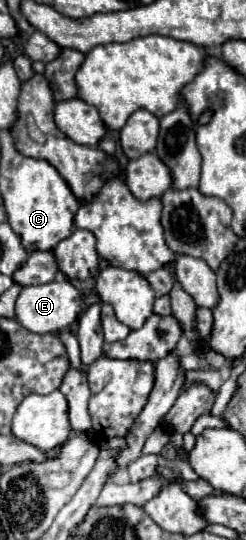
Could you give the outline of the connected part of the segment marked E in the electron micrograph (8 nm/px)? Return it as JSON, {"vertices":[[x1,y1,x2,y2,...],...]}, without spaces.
{"vertices":[[50,281,44,285,28,285,22,287,16,305,16,321,26,327,32,333,52,333,52,331,60,331,70,327,72,323,78,321,78,315,82,311,82,299,80,299,80,291,70,283,70,281]]}

